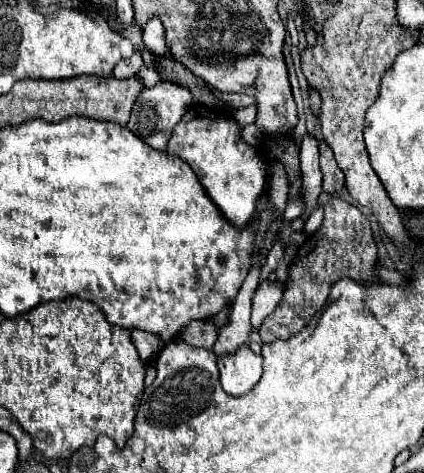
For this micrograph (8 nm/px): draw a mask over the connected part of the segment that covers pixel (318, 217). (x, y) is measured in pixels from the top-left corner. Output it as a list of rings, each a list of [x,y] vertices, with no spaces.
[[[321,207],[315,208],[315,210],[312,211],[310,217],[308,218],[304,232],[306,235],[310,236],[311,234],[314,234],[317,232],[317,230],[320,228],[323,221],[323,209]]]

